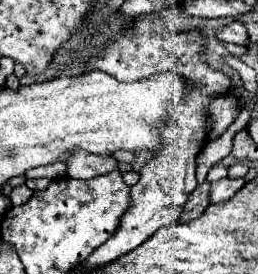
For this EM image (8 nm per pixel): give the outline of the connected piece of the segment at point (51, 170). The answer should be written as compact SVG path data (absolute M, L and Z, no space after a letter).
M61 161L51 163L51 165L45 165L45 167L35 167L35 169L29 169L25 173L27 179L39 179L39 177L57 179L57 177L63 177L63 175L65 175L65 163L61 163Z

